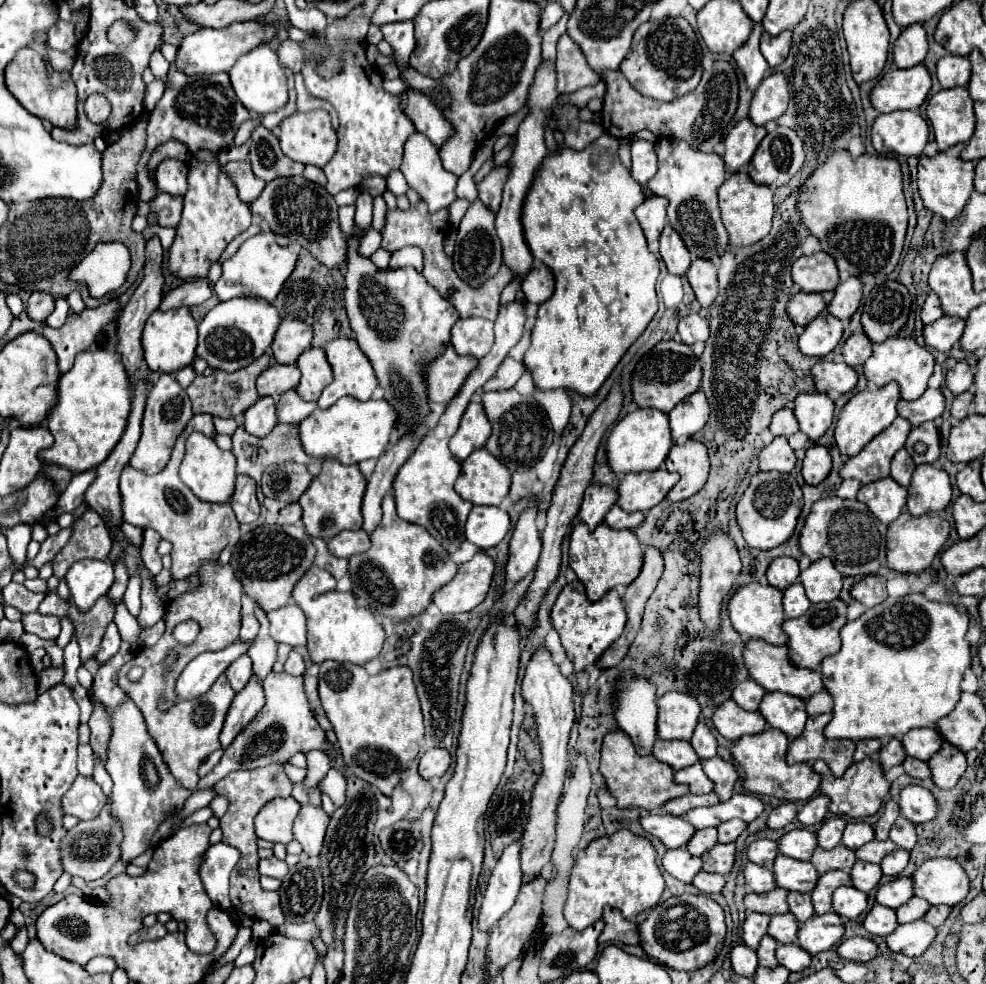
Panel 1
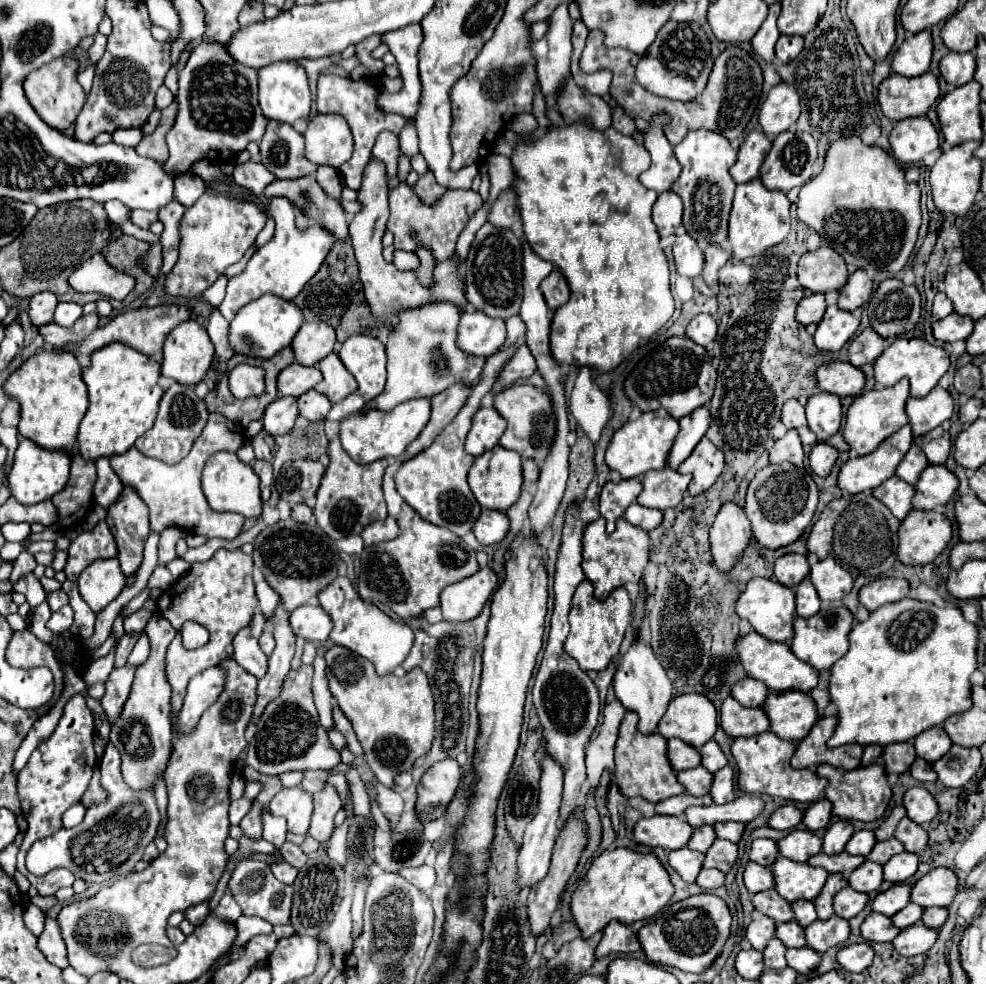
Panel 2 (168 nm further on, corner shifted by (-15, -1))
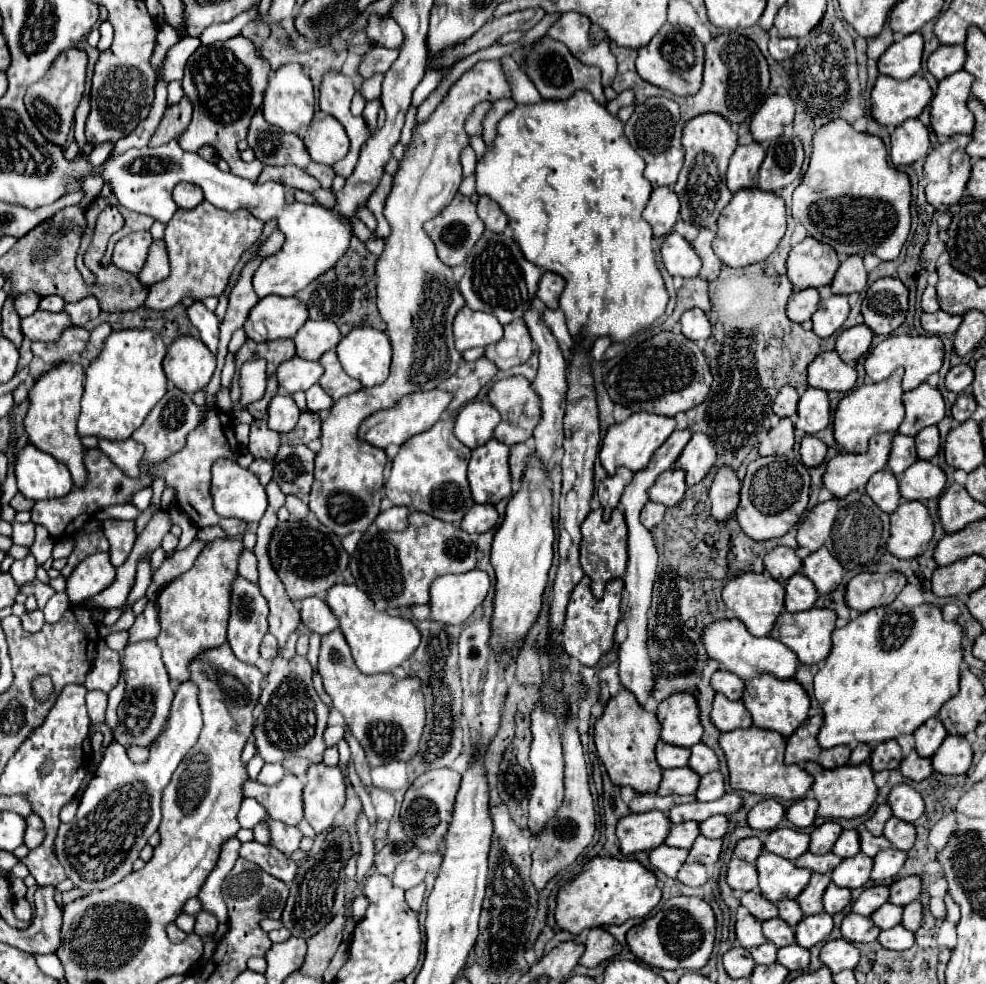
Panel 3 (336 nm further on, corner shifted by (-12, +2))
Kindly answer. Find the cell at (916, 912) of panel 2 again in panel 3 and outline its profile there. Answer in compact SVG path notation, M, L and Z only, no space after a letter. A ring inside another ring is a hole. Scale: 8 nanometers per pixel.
M884 903L884 905L872 915L872 921L874 921L880 929L890 929L890 927L900 925L900 913L904 913L904 907L892 905L892 903Z

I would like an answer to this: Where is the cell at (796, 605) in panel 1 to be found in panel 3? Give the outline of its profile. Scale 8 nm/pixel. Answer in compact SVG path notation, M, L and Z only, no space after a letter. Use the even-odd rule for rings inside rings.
M796 573L794 577L788 579L786 599L784 599L786 611L808 611L814 607L816 599L818 599L818 591L806 575Z

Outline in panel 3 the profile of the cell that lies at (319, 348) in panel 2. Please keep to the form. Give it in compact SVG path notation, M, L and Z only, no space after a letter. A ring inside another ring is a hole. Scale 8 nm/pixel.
M306 321L296 333L296 355L306 361L318 361L326 351L334 349L340 341L340 331L332 321Z

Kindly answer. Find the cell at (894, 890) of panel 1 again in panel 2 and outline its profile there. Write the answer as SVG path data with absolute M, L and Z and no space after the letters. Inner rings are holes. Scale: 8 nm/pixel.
M893 884L889 890L879 892L873 898L871 910L879 912L879 914L885 914L885 916L893 916L895 912L899 912L901 908L907 906L909 894L911 894L911 886L909 884Z

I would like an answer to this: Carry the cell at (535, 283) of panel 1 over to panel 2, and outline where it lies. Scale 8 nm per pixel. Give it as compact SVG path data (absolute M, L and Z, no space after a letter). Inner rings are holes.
M553 270L543 282L541 282L541 292L545 296L545 302L551 310L557 310L559 306L563 306L569 300L569 284L563 278L563 274L559 270Z

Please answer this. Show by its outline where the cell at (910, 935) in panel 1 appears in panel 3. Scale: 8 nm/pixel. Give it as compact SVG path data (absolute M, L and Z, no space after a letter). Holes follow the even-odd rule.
M896 925L892 929L886 929L878 935L878 941L886 947L886 949L892 949L892 951L906 951L914 945L916 941L916 935L908 929L904 929L904 925Z

